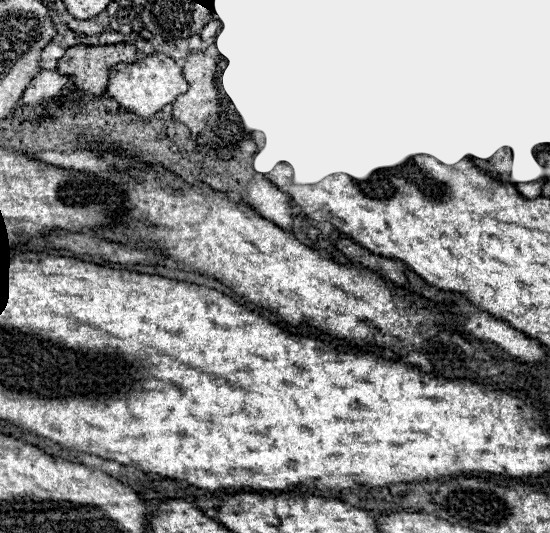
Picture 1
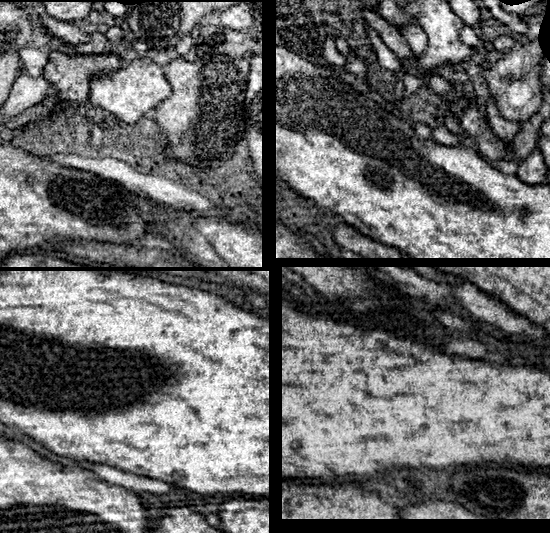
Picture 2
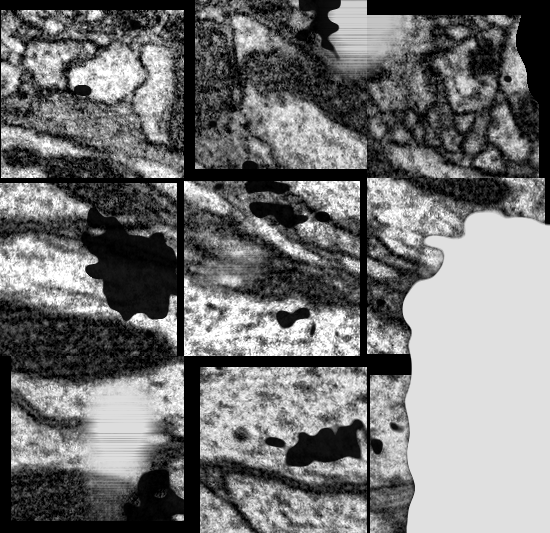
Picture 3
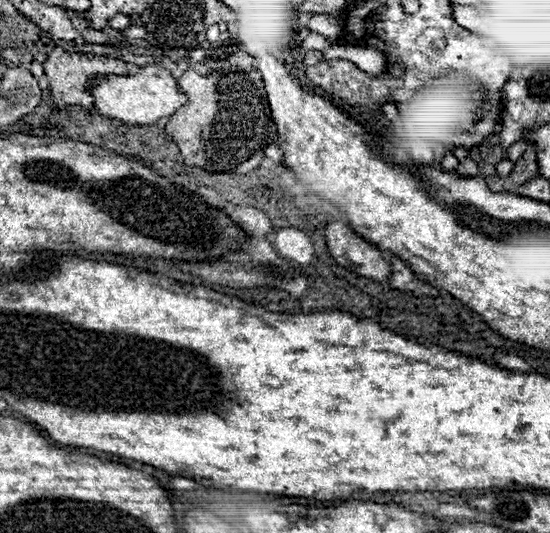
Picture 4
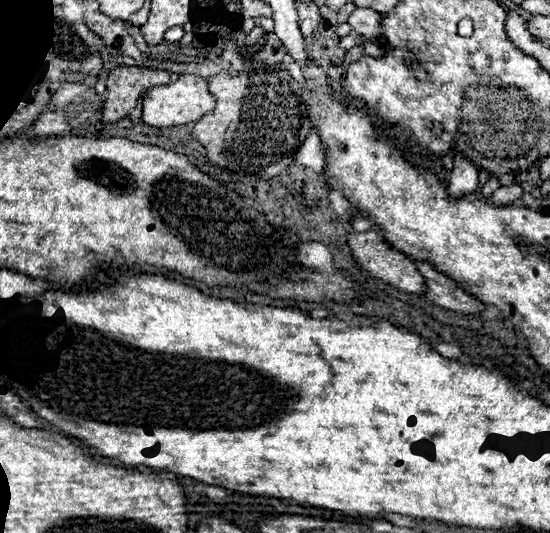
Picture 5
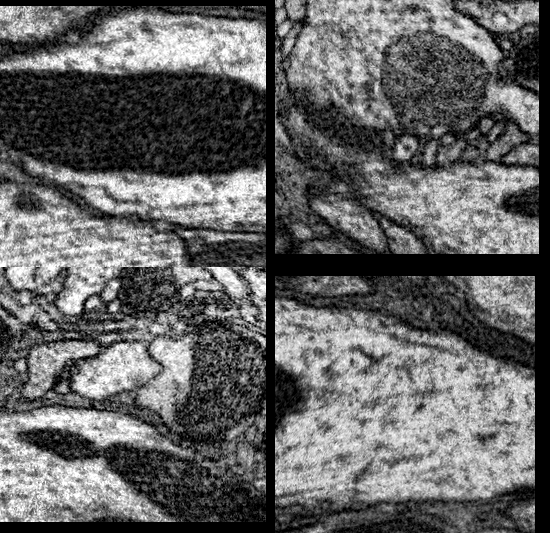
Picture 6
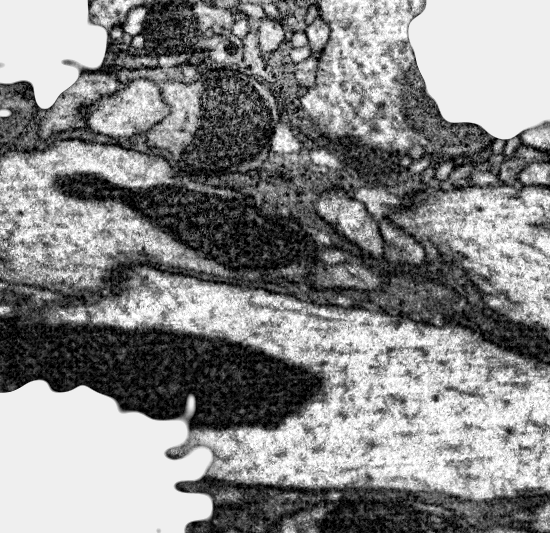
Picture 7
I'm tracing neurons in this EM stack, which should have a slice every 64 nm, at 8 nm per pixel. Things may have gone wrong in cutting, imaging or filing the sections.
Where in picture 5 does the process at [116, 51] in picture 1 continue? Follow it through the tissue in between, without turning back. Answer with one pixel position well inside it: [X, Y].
[126, 85]

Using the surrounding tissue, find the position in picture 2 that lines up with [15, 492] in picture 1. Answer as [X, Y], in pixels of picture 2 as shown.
[9, 496]

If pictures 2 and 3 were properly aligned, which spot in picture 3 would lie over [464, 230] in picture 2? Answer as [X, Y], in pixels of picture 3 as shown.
[429, 213]

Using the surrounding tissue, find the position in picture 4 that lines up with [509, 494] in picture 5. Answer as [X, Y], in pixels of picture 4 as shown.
[505, 456]

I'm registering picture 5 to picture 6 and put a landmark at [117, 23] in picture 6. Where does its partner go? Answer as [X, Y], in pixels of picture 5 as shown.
[158, 292]

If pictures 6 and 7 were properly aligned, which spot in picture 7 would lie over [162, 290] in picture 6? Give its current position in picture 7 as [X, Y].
[184, 28]

